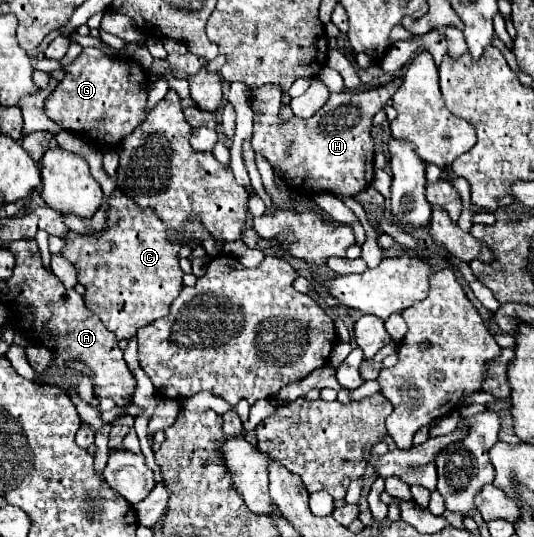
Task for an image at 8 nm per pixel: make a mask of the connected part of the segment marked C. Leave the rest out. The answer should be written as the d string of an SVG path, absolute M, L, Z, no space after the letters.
M120 188L106 198L104 208L106 228L102 228L98 236L62 234L66 246L60 254L78 270L78 282L86 286L88 310L92 310L118 340L124 340L124 334L136 334L138 328L170 314L170 304L184 286L178 264L182 246L168 236L154 208L138 208Z

